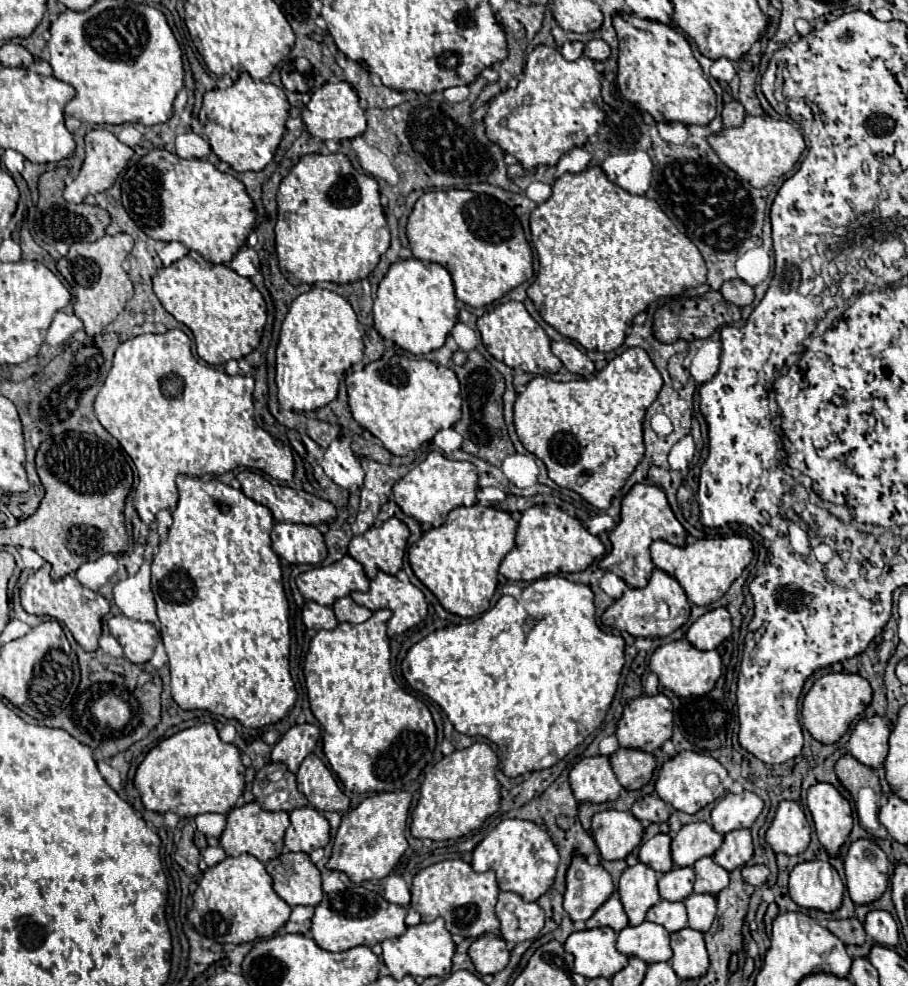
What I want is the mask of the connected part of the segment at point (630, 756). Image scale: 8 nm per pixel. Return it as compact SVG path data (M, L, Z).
M619 747L611 755L611 767L625 789L641 789L655 771L655 757L641 749Z

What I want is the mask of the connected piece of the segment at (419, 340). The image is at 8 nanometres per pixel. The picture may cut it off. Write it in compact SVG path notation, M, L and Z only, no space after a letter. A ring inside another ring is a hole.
M405 259L393 263L379 283L377 299L373 305L375 329L383 339L393 341L413 355L425 355L445 345L457 321L455 291L451 275L437 263L423 263L419 259Z

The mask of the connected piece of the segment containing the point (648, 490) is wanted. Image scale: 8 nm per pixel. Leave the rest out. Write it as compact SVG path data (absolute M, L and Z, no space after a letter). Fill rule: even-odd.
M635 483L621 501L621 521L609 533L609 541L613 545L613 549L609 555L605 555L599 561L599 567L613 571L629 587L645 587L649 581L649 575L651 575L649 545L655 539L663 539L663 541L683 547L687 541L687 533L685 533L683 525L677 521L677 517L673 515L669 501L659 487L647 485L647 483ZM625 561L631 561L631 569L623 567Z

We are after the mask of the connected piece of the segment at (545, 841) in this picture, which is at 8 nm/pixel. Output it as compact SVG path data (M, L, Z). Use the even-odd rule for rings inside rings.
M521 819L501 821L473 851L471 867L475 871L495 871L501 891L519 893L527 901L537 901L551 885L557 873L559 853L541 825Z

